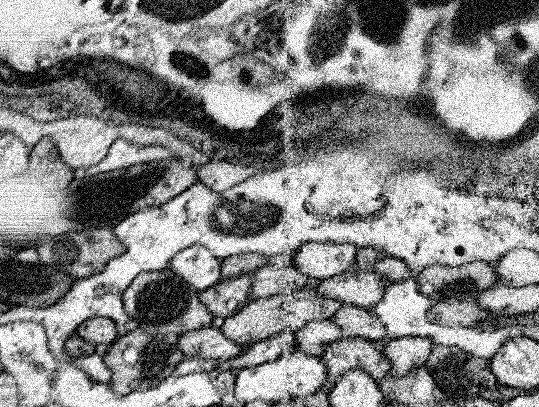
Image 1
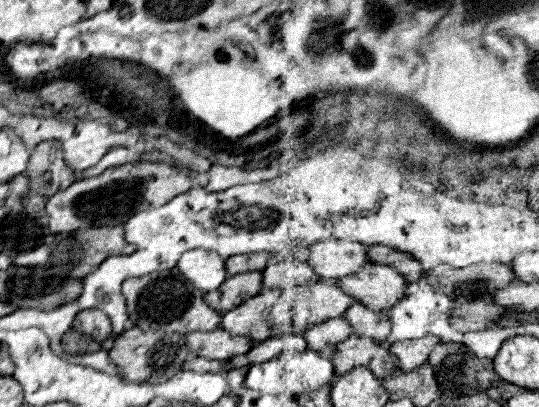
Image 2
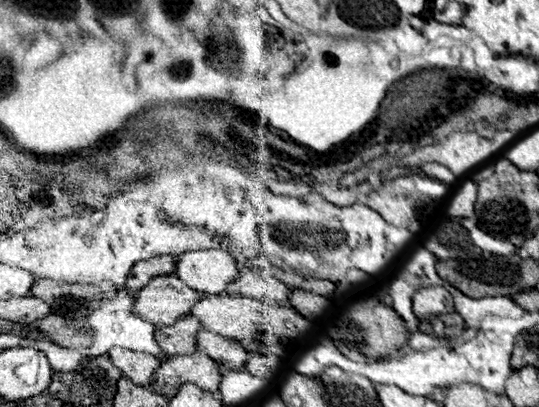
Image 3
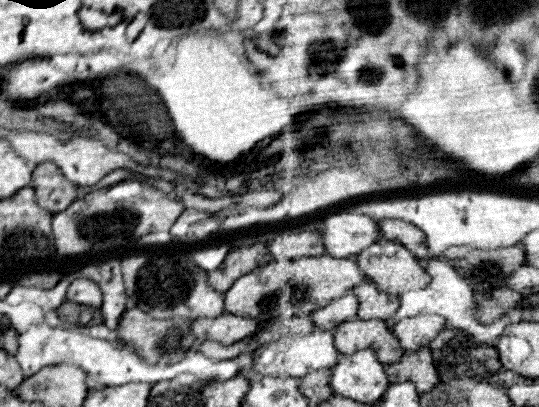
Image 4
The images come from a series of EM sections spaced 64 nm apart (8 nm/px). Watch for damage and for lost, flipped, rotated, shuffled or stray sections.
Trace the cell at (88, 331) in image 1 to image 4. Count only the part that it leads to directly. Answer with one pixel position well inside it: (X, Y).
(82, 291)

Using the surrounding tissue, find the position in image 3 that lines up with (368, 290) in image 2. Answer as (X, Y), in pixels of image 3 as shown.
(182, 303)

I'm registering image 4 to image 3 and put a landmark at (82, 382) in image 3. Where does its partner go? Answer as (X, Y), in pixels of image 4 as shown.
(466, 356)

